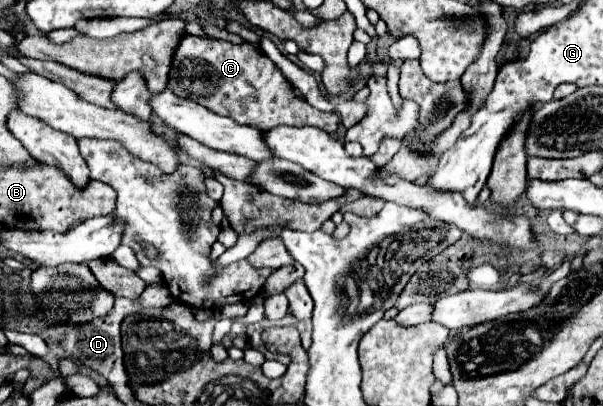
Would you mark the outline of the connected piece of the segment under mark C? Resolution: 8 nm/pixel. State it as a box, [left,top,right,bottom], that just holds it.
[167,34,339,134]

